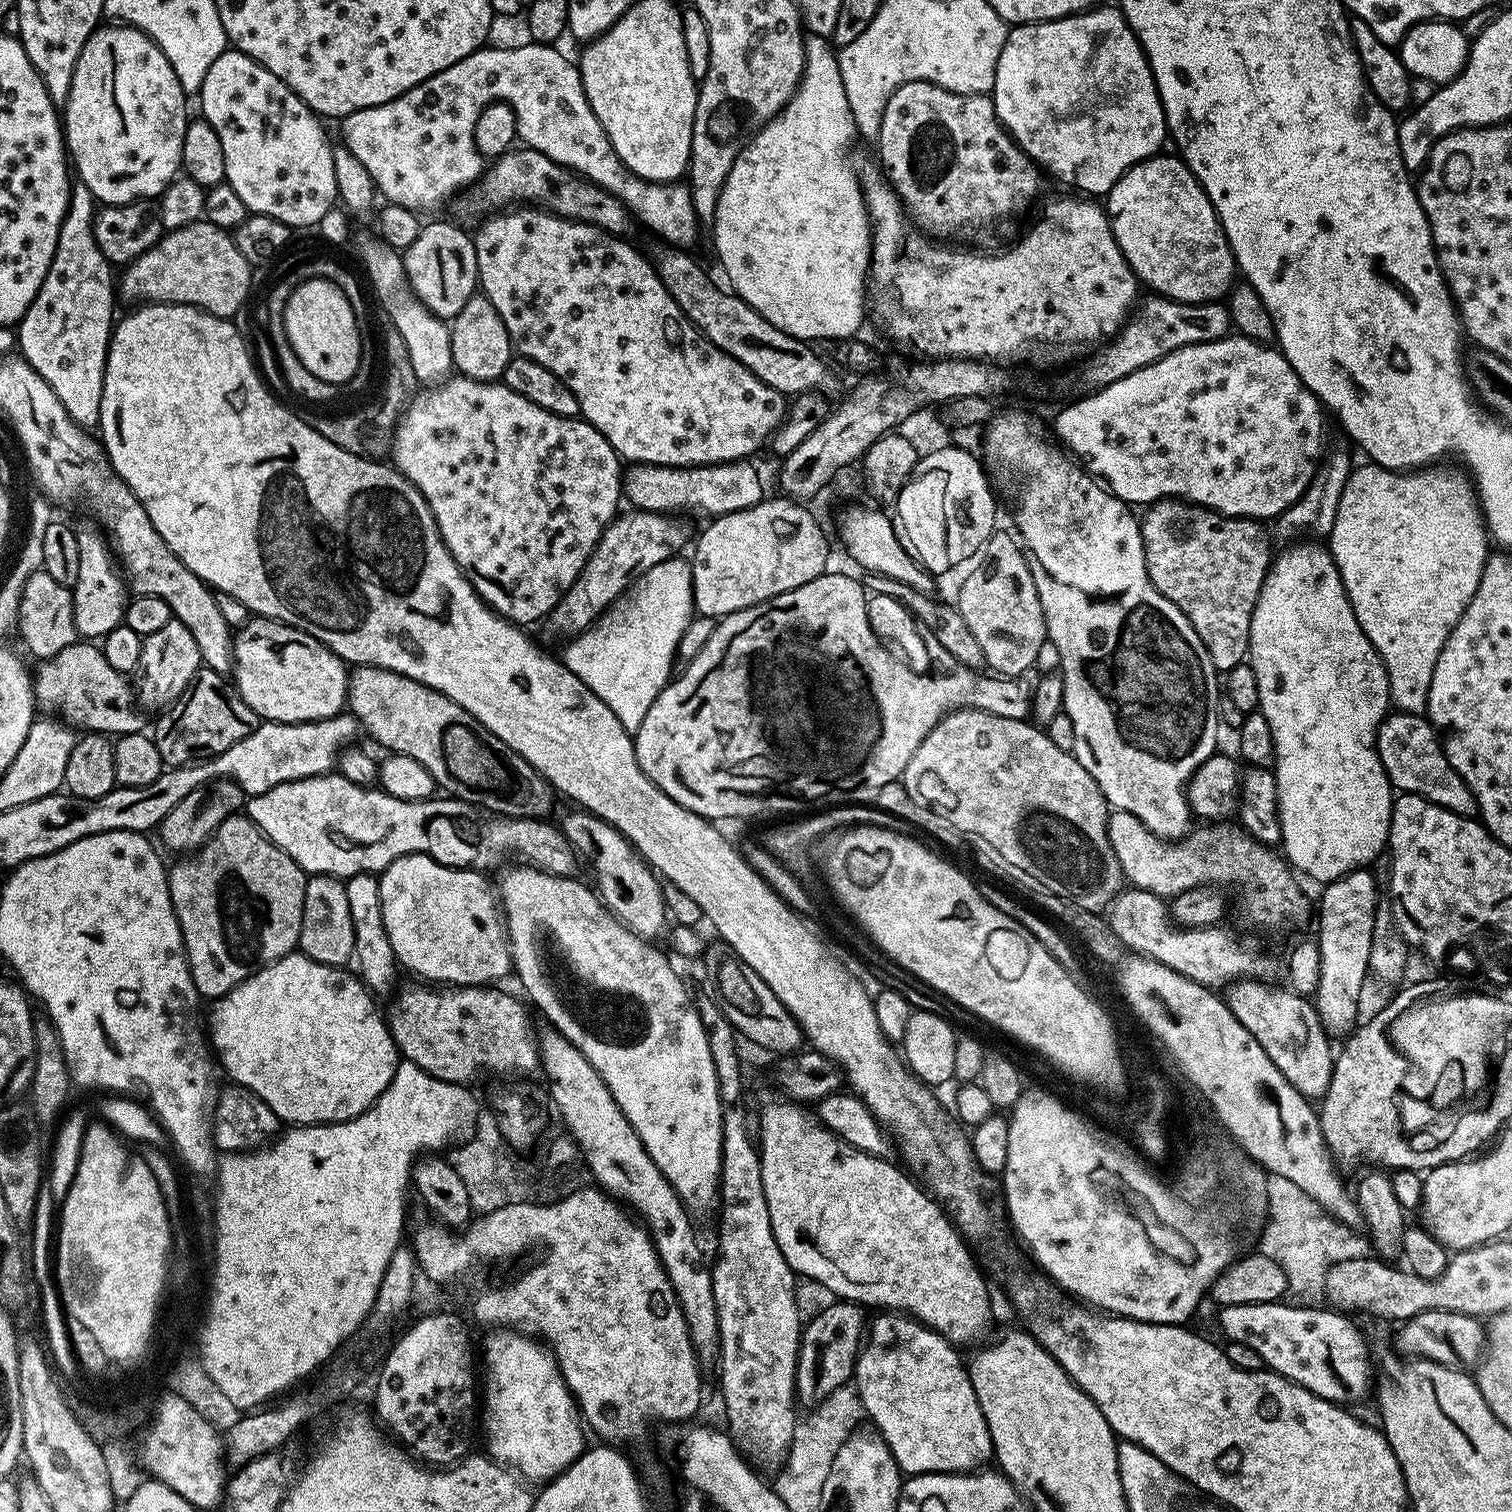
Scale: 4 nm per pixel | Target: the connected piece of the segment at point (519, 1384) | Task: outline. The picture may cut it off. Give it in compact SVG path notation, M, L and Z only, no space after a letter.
M496 1330L489 1336L492 1337L484 1344L484 1372L482 1368L482 1432L484 1428L485 1434L488 1435L487 1455L495 1460L496 1463L502 1464L513 1473L519 1474L525 1481L540 1480L539 1482L551 1482L560 1473L565 1472L573 1462L579 1460L586 1451L586 1443L584 1444L584 1432L586 1433L586 1428L582 1423L581 1417L578 1415L576 1399L572 1396L571 1390L566 1386L566 1382L561 1378L560 1368L556 1365L556 1358L547 1347L541 1346L533 1337L523 1335L515 1330Z

